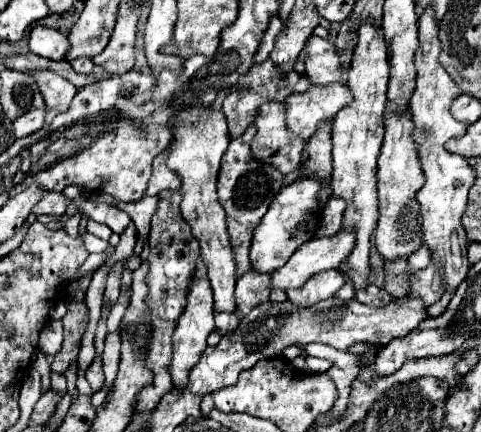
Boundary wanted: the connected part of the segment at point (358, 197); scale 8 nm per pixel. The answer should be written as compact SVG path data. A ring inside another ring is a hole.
M368 17L358 29L358 43L348 69L348 87L354 95L354 103L334 117L332 127L332 191L336 197L346 199L346 211L342 227L356 227L356 247L350 257L340 265L354 283L354 289L362 289L368 279L368 249L370 233L378 221L378 199L376 199L376 157L384 139L384 109L386 109L386 89L388 89L388 47L382 29L374 25Z

